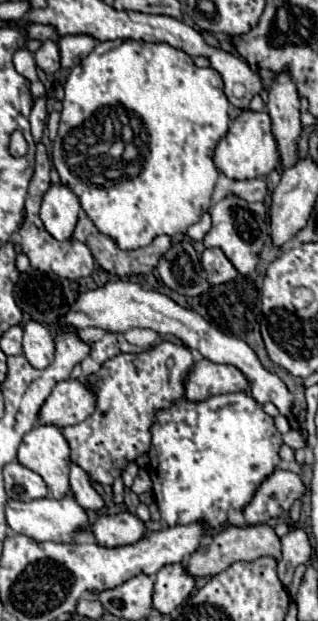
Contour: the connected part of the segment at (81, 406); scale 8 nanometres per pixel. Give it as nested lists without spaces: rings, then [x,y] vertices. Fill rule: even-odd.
[[[63,380],[59,382],[49,400],[43,404],[39,412],[41,424],[57,424],[59,428],[83,422],[95,410],[97,396],[95,390],[79,380]]]

